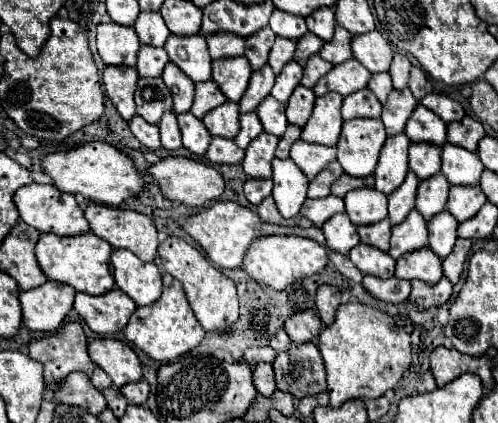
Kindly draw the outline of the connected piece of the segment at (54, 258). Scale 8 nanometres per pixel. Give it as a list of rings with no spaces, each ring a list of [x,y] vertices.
[[[93,232],[77,234],[77,236],[57,236],[57,234],[41,234],[37,242],[37,262],[43,274],[49,280],[63,282],[73,286],[77,292],[85,294],[107,294],[113,290],[113,274],[111,274],[111,256],[113,248],[109,242],[101,240]]]

